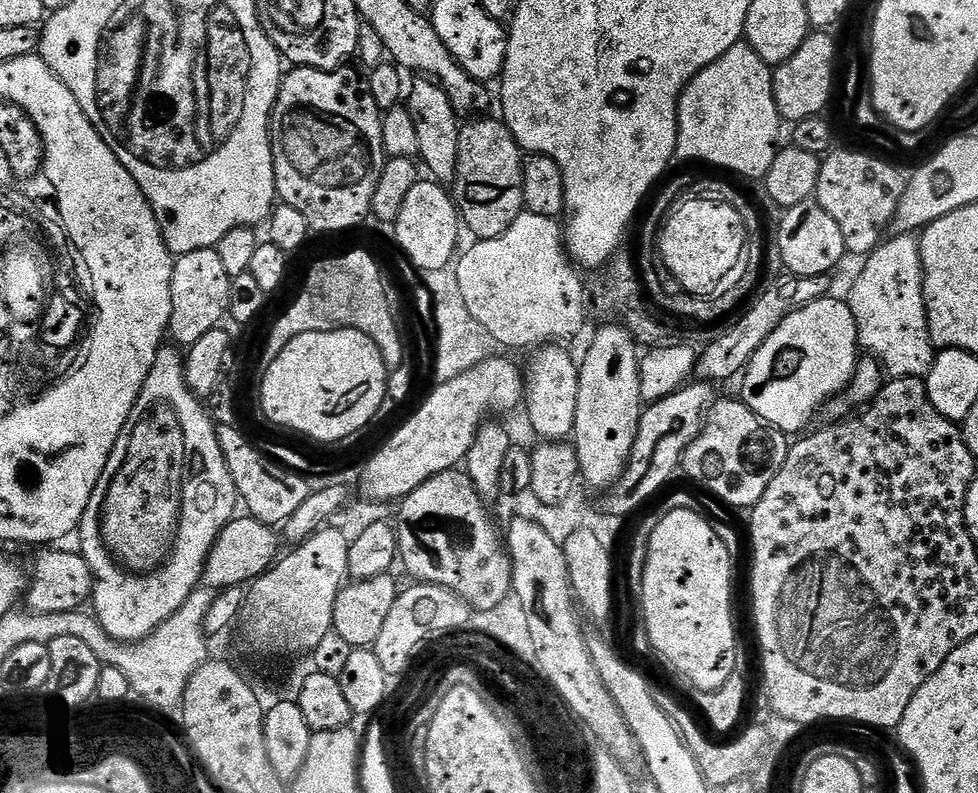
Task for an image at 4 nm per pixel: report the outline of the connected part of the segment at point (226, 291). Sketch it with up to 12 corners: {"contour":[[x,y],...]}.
{"contour":[[215,248],[172,265],[168,330],[190,346],[228,316],[232,276]]}

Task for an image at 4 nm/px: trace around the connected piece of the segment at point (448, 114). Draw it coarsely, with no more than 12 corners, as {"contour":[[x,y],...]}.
{"contour":[[443,88],[406,92],[418,160],[438,184],[458,170],[461,121]]}

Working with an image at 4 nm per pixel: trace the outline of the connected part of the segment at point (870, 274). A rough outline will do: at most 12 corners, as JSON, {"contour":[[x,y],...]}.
{"contour":[[885,239],[846,293],[861,349],[891,378],[936,347],[920,242]]}

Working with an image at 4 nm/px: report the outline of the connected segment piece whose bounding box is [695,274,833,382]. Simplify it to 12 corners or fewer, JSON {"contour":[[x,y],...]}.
{"contour":[[784,274],[732,329],[703,345],[695,375],[732,380],[790,314],[829,295],[831,275]]}

